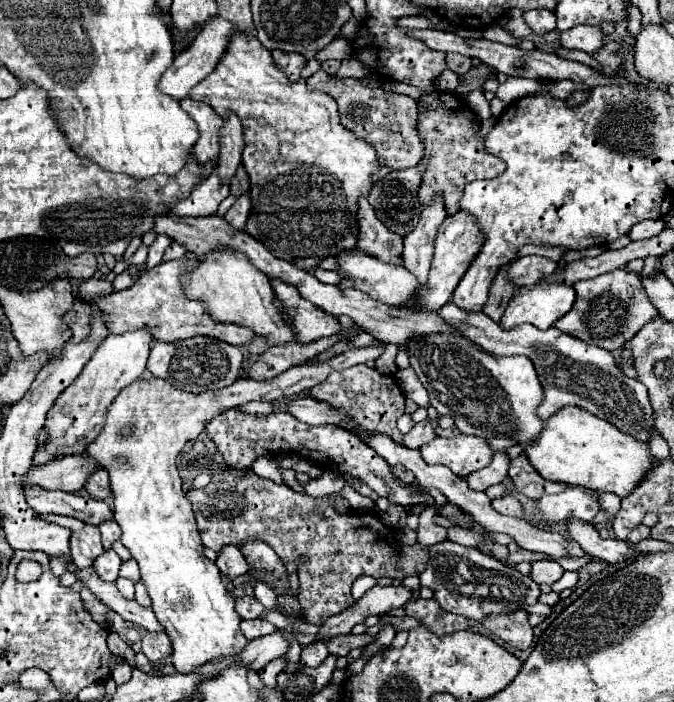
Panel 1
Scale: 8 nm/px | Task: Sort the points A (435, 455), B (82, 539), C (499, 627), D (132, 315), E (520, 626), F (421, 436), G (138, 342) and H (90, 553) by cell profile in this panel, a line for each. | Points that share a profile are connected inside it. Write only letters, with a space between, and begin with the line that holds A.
A
B H
C E
D
F
G

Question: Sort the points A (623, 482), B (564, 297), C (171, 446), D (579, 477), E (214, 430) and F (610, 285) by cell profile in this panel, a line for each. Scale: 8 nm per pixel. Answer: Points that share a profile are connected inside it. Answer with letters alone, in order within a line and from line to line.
A D
B
C
E
F

